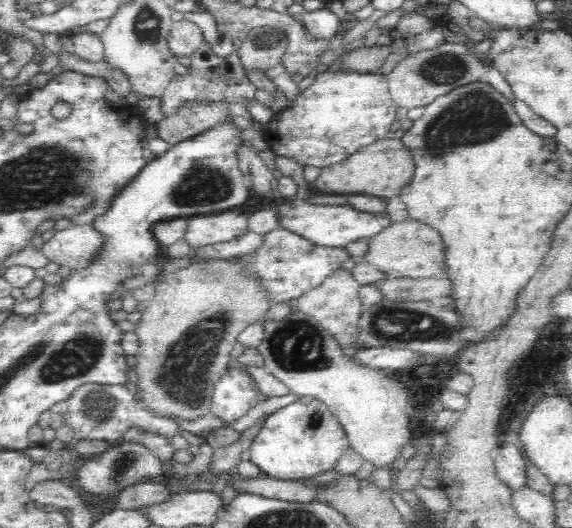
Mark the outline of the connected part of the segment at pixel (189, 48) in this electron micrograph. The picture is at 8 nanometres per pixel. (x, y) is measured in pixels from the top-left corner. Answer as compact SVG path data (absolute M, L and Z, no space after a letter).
M188 19L172 22L172 29L167 38L171 53L177 56L190 56L204 43L201 28Z

